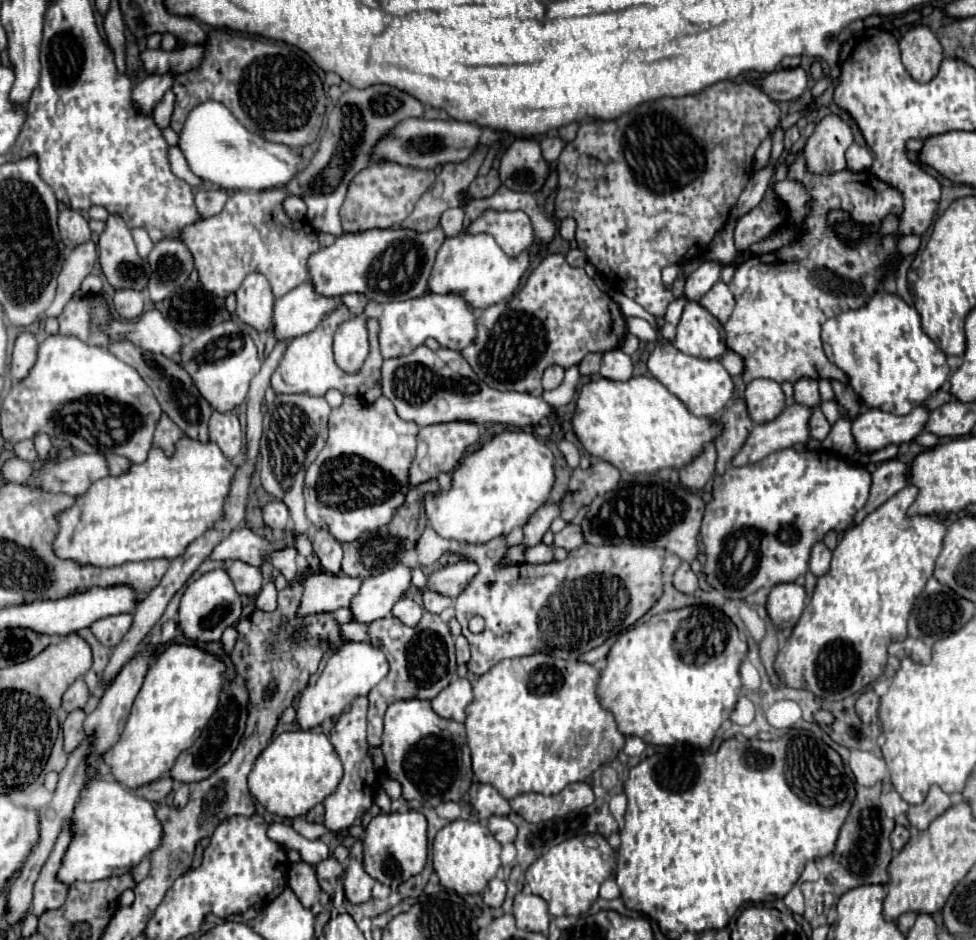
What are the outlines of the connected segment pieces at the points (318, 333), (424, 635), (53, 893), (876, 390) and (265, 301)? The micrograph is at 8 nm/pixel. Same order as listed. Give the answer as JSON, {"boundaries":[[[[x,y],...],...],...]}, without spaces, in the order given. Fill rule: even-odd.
{"boundaries":[[[[341,306],[339,310],[331,312],[313,332],[307,332],[305,336],[293,338],[285,350],[285,356],[283,356],[279,368],[271,376],[273,390],[277,394],[283,392],[283,394],[309,394],[309,396],[325,396],[325,392],[331,388],[339,390],[341,394],[353,394],[353,396],[357,396],[359,392],[361,394],[367,392],[381,378],[383,356],[379,352],[379,346],[369,350],[369,356],[367,356],[365,364],[361,366],[361,372],[355,372],[355,374],[343,372],[335,364],[335,358],[333,358],[333,334],[335,334],[337,326],[343,324],[345,320],[349,320],[351,316],[353,314],[349,312],[349,308]]],[[[425,612],[421,622],[415,628],[401,624],[397,618],[381,618],[369,624],[369,636],[373,646],[383,646],[383,652],[389,660],[389,674],[383,678],[371,692],[369,692],[369,712],[367,712],[367,740],[369,746],[379,748],[381,744],[381,728],[383,728],[383,714],[387,706],[395,700],[407,698],[421,698],[431,700],[435,698],[449,682],[457,678],[457,664],[455,664],[455,640],[449,632],[449,626],[431,612]]],[[[65,820],[61,832],[59,832],[59,838],[37,878],[37,884],[35,884],[35,890],[33,890],[33,904],[31,904],[31,912],[35,916],[41,916],[43,912],[47,910],[53,910],[53,908],[59,908],[65,898],[67,898],[67,886],[63,882],[57,880],[57,870],[61,868],[61,862],[63,862],[63,856],[69,848],[69,842],[71,842],[71,820]]],[[[885,290],[877,292],[867,306],[859,310],[847,310],[827,320],[821,328],[823,348],[827,358],[841,368],[849,376],[849,384],[859,394],[861,402],[867,408],[879,408],[883,412],[891,412],[897,416],[909,414],[913,408],[921,406],[929,394],[937,392],[949,376],[949,366],[945,362],[945,354],[937,348],[937,344],[921,330],[921,318],[915,308],[903,302],[901,296],[889,294]]],[[[249,274],[237,290],[237,316],[259,332],[271,328],[275,296],[263,274]]]]}

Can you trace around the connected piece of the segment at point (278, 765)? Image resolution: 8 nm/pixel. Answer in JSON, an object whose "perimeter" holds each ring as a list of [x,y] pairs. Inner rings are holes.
{"perimeter":[[[293,730],[273,738],[259,754],[249,774],[249,791],[267,812],[283,818],[297,818],[305,816],[315,804],[335,792],[341,776],[341,760],[321,730]]]}

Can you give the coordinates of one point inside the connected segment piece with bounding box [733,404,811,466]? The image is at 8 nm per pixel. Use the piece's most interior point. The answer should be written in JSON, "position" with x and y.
{"position":[791,427]}

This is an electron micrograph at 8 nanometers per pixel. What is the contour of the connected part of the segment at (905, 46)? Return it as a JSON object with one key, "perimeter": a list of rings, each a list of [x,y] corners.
{"perimeter":[[[927,26],[911,28],[901,38],[899,48],[903,66],[917,82],[923,84],[933,80],[933,76],[937,76],[943,60],[943,48],[937,36]]]}

